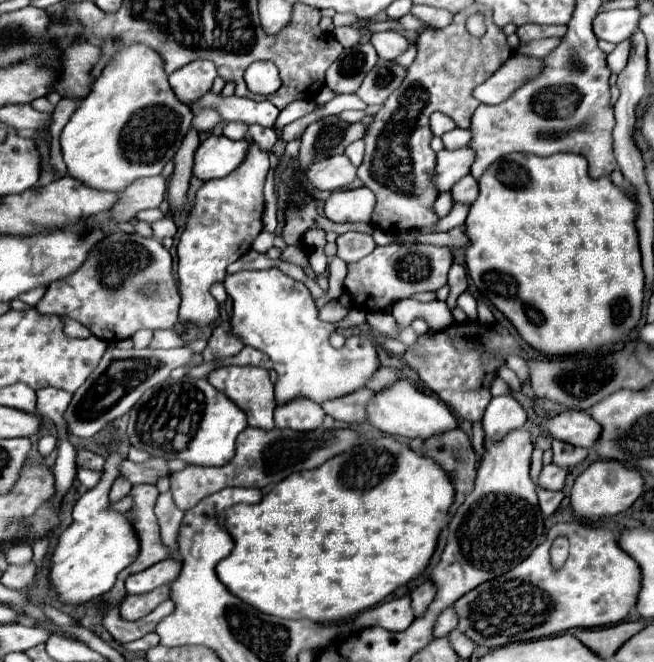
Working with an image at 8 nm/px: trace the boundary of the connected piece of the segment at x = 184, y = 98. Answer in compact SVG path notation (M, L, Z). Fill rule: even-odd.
M193 61L171 73L169 83L177 99L191 107L211 89L215 77L217 77L217 69L213 61Z

